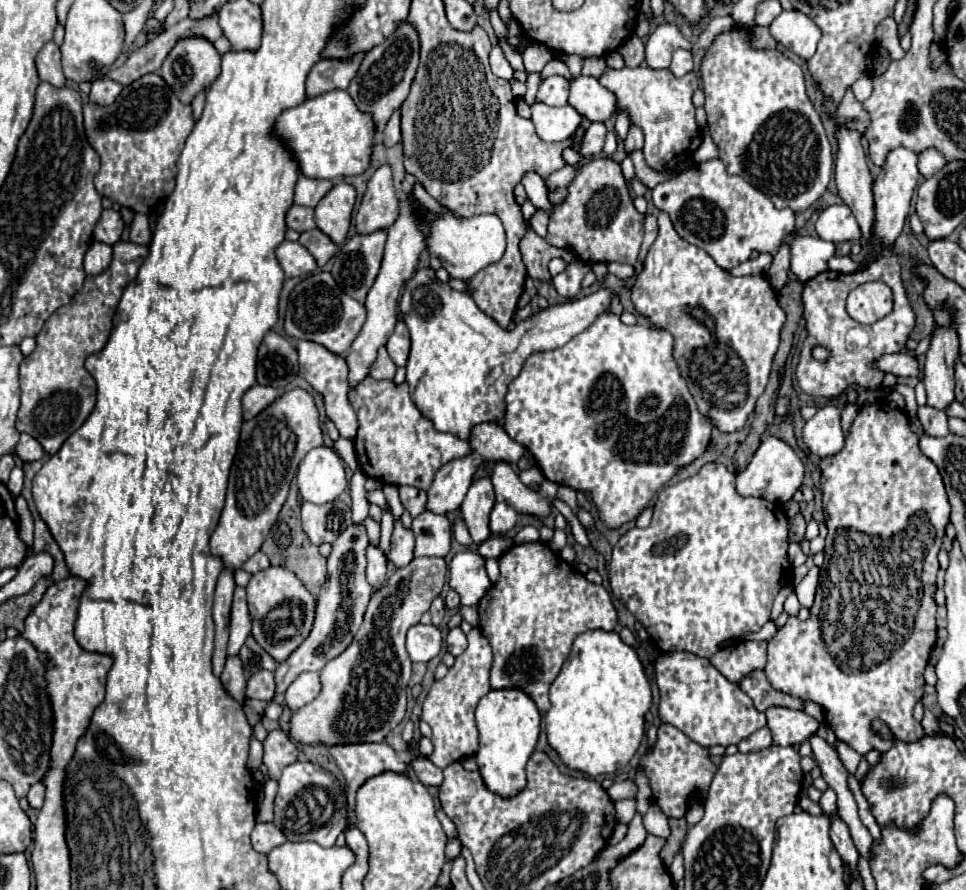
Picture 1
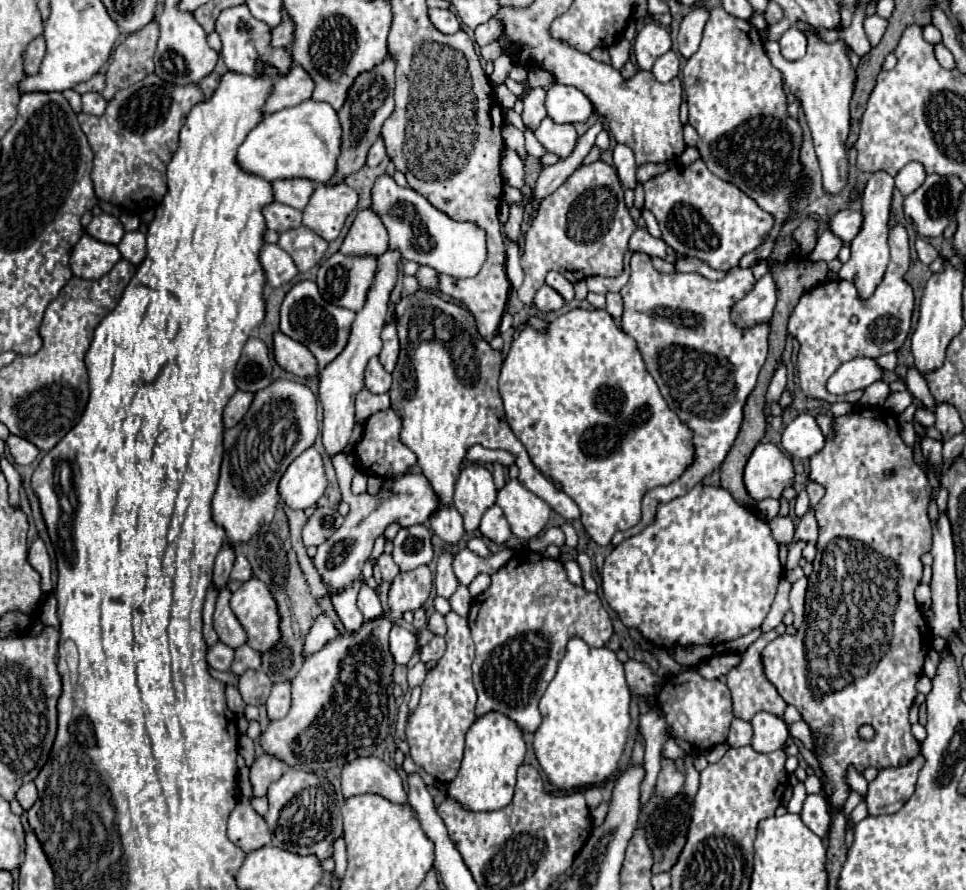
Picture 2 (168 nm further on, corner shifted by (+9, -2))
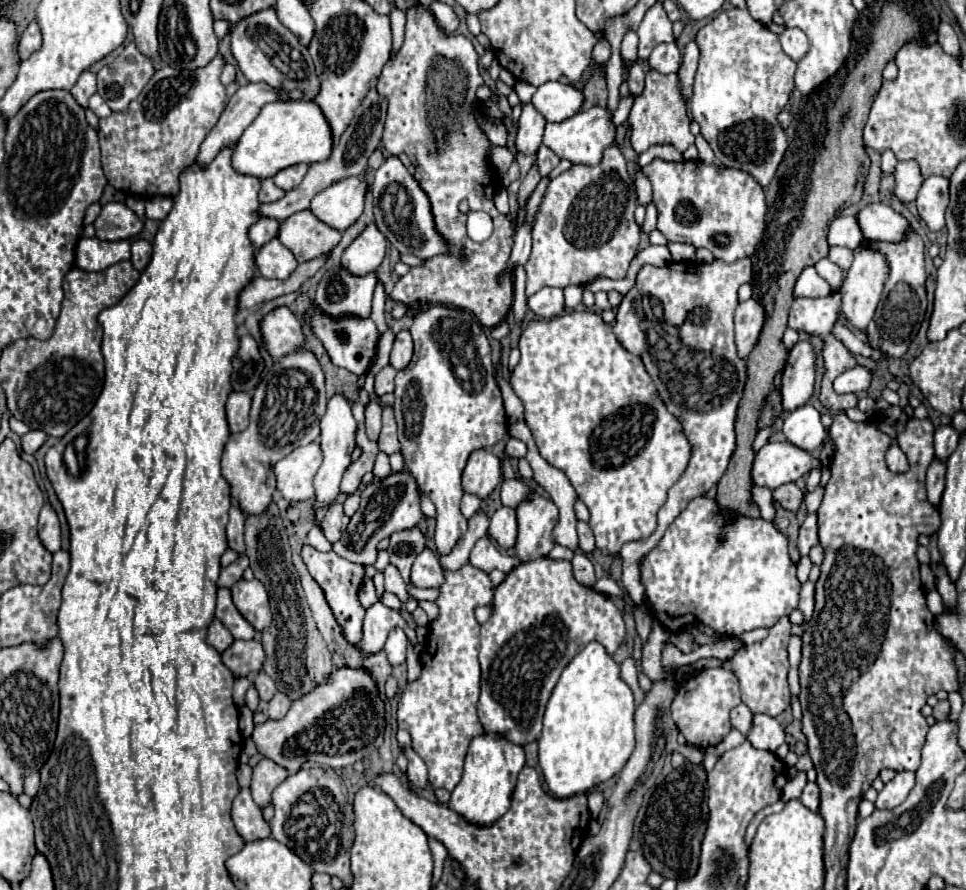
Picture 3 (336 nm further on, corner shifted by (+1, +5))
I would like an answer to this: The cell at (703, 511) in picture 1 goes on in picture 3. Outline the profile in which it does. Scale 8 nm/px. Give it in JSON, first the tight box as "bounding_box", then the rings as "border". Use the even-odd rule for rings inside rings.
{"bounding_box":[642,497,800,635],"border":[[[696,497],[672,521],[672,525],[666,529],[666,533],[660,539],[658,547],[654,549],[654,553],[648,553],[646,561],[642,561],[642,583],[646,587],[646,599],[648,599],[654,615],[656,615],[656,619],[666,629],[680,631],[682,627],[686,627],[690,623],[704,623],[704,625],[712,627],[714,631],[718,631],[720,635],[740,635],[740,633],[754,631],[754,629],[760,629],[760,627],[770,629],[780,617],[790,615],[790,611],[794,611],[798,607],[798,591],[800,591],[800,581],[796,579],[796,565],[788,557],[788,541],[786,541],[786,537],[782,537],[782,533],[778,533],[778,529],[774,529],[774,523],[772,521],[764,521],[764,519],[748,519],[748,517],[734,519],[734,515],[730,511],[720,509],[718,503],[714,499],[710,499],[710,497]]]}

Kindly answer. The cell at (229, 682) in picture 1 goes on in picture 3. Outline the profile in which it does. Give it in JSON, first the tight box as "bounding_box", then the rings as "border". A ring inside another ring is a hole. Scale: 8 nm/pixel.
{"bounding_box":[206,619,234,653],"border":[[[212,619],[212,623],[208,625],[206,643],[212,645],[218,653],[222,653],[224,649],[228,649],[232,645],[232,641],[234,641],[234,637],[230,637],[230,631],[218,619]]]}

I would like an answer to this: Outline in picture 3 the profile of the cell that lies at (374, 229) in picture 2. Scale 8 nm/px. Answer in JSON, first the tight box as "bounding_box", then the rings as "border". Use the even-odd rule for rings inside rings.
{"bounding_box":[342,225,386,277],"border":[[[368,225],[364,233],[344,251],[342,267],[356,277],[368,275],[378,269],[386,255],[386,237],[378,231],[376,225]]]}

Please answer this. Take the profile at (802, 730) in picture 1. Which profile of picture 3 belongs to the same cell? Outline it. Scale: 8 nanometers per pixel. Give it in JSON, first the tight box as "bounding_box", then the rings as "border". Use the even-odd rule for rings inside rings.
{"bounding_box":[746,715,786,751],"border":[[[754,715],[752,729],[750,729],[746,739],[756,749],[774,751],[784,743],[784,737],[786,737],[784,727],[774,717],[770,717],[770,715]]]}

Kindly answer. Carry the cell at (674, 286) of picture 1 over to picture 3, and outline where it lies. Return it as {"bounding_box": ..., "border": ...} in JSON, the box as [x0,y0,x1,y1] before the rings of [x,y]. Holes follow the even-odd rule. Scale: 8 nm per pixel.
{"bounding_box":[614,257,752,613],"border":[[[748,257],[738,259],[734,263],[714,261],[710,265],[698,263],[698,261],[684,261],[684,263],[668,263],[664,267],[654,265],[642,265],[634,283],[634,289],[630,289],[624,297],[620,307],[616,309],[616,323],[614,323],[614,335],[618,337],[620,345],[638,355],[644,361],[644,367],[648,375],[652,377],[660,399],[668,407],[668,411],[682,423],[684,435],[688,443],[692,445],[692,457],[688,461],[688,467],[684,475],[670,487],[668,499],[658,511],[658,529],[654,535],[626,543],[620,551],[624,573],[622,583],[632,601],[638,605],[638,611],[644,613],[646,599],[644,599],[644,585],[640,581],[640,563],[642,559],[658,545],[668,525],[688,507],[688,503],[700,495],[706,495],[722,477],[726,471],[726,465],[730,461],[730,455],[736,445],[734,437],[734,417],[738,409],[738,401],[742,397],[742,389],[746,383],[746,361],[738,357],[736,345],[734,345],[734,309],[738,305],[738,287],[744,283],[750,283],[752,279],[752,261]]]}

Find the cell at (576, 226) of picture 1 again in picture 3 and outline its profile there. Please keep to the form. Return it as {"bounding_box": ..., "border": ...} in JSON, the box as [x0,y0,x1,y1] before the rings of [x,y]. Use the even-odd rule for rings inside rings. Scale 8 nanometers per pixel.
{"bounding_box":[526,145,640,295],"border":[[[614,145],[606,149],[604,159],[596,167],[572,165],[568,171],[560,173],[550,181],[538,213],[532,225],[532,253],[526,267],[526,295],[534,295],[542,287],[568,287],[568,285],[588,285],[598,277],[624,279],[628,265],[634,259],[640,243],[640,227],[634,221],[636,193],[634,181],[626,171],[626,159]]]}

